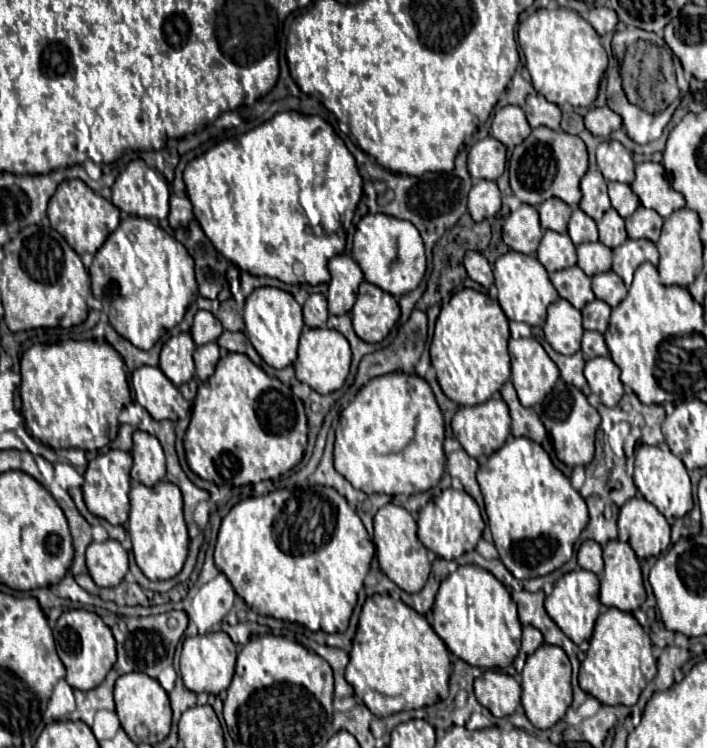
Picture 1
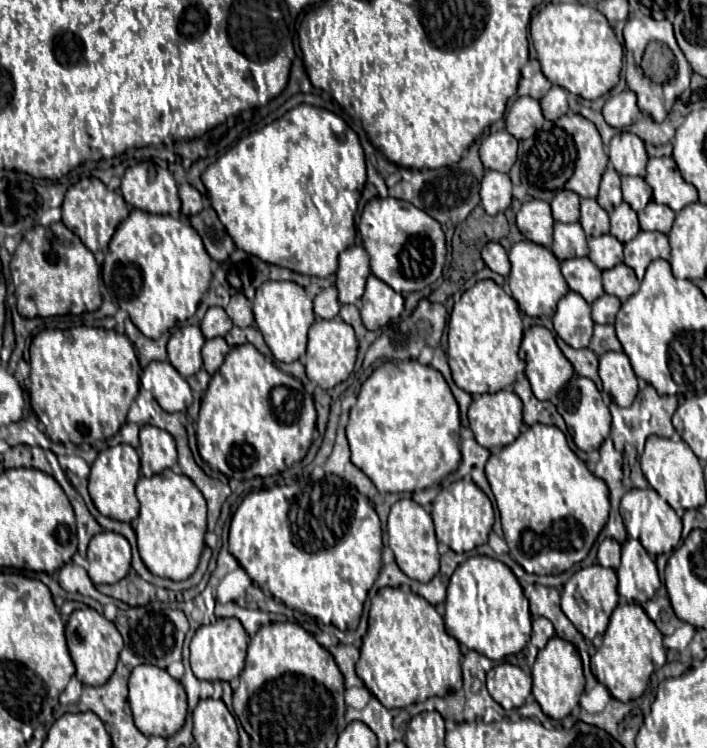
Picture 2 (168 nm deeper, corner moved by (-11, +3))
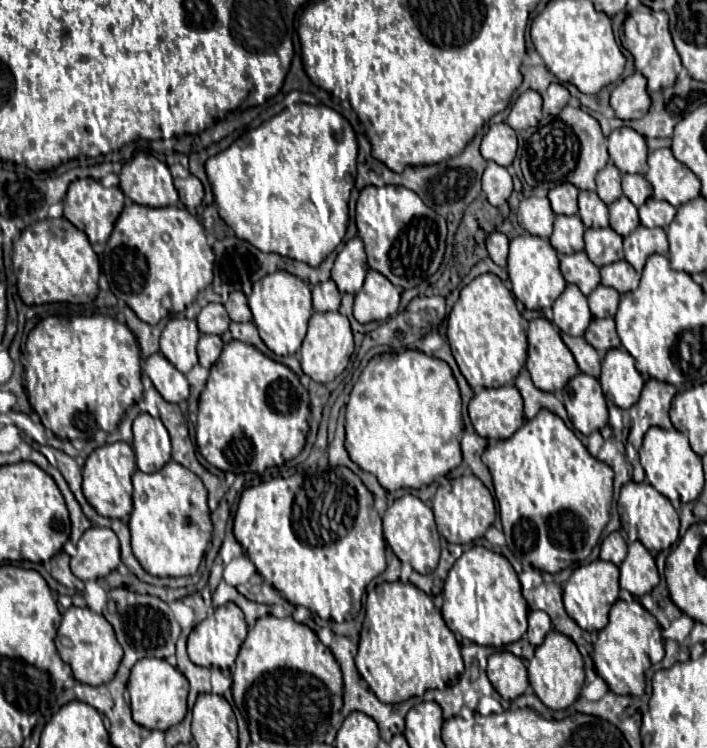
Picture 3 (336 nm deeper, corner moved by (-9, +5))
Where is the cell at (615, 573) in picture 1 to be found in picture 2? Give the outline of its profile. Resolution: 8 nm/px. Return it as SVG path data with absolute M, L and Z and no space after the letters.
M626 540L622 544L622 564L616 574L618 594L624 596L628 602L644 604L656 594L660 586L656 564L650 560L638 540Z

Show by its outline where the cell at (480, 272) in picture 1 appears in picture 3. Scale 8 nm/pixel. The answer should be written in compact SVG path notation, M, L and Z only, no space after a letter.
M492 232L486 238L486 248L490 258L498 264L498 266L506 266L506 258L508 258L508 238L502 232Z

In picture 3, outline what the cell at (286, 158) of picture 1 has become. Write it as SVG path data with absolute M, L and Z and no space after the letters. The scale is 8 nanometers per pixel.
M294 104L260 124L256 130L244 133L224 152L212 156L206 162L206 174L212 184L218 212L238 238L254 244L262 252L274 252L310 266L318 266L342 242L318 240L318 232L322 228L342 228L342 224L348 224L348 198L356 178L356 156L356 136L342 114L324 104Z

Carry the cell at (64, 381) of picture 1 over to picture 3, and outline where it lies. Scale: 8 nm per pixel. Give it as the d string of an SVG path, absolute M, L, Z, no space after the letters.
M48 316L36 324L26 340L26 392L32 408L46 428L58 438L92 440L98 430L112 432L126 408L132 406L142 394L140 372L140 346L132 330L116 318L94 316Z

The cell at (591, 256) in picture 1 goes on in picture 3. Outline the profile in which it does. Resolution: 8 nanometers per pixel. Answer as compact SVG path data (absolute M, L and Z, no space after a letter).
M588 228L584 240L586 254L598 268L624 258L622 236L618 236L612 228Z

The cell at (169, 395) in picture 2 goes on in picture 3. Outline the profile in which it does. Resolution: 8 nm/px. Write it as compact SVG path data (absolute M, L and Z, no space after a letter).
M160 352L144 360L144 372L148 374L148 378L152 380L152 384L162 394L164 400L178 404L188 398L190 392L188 392L186 376Z

